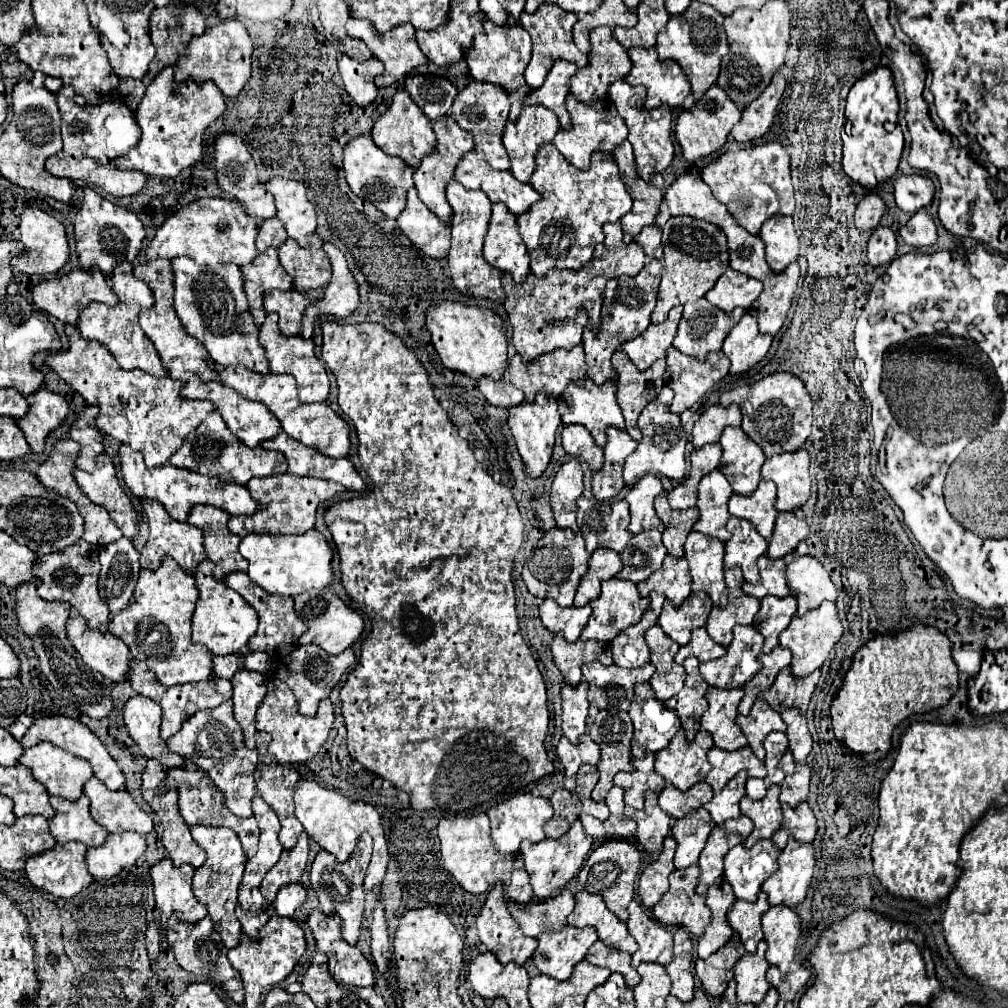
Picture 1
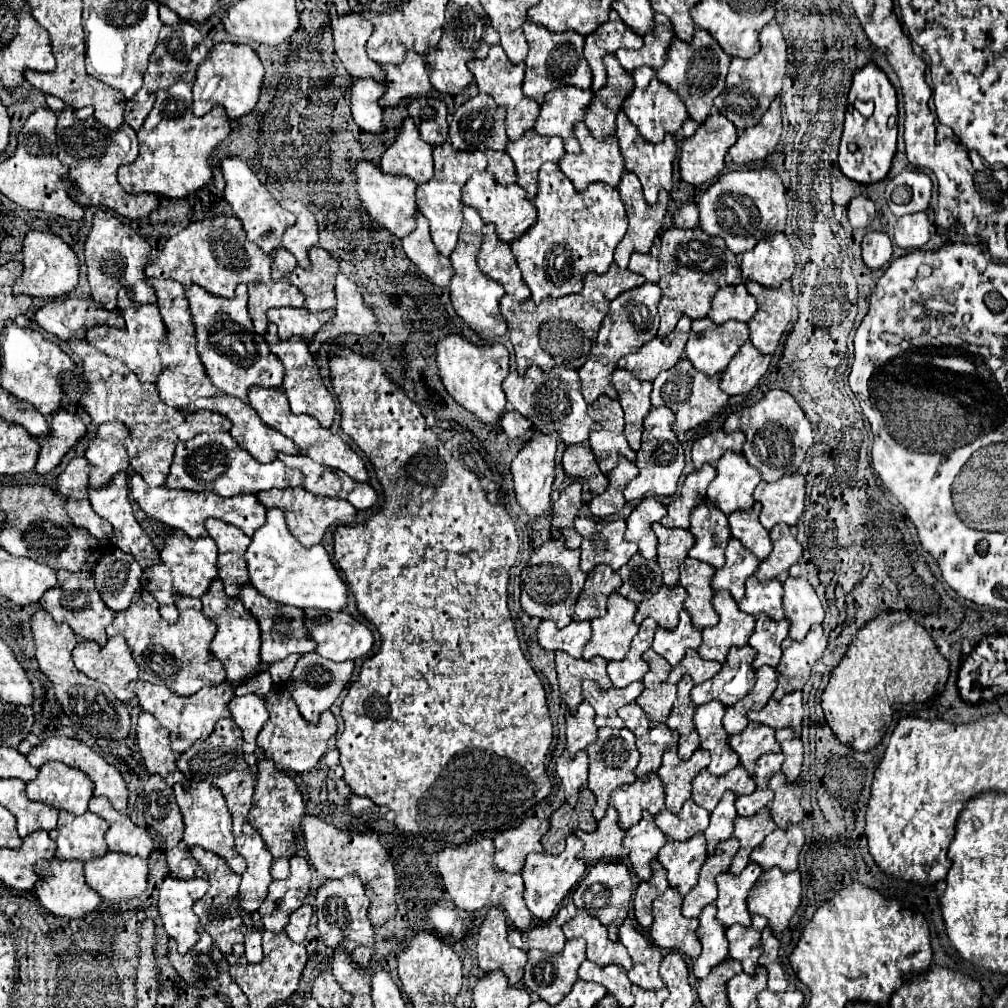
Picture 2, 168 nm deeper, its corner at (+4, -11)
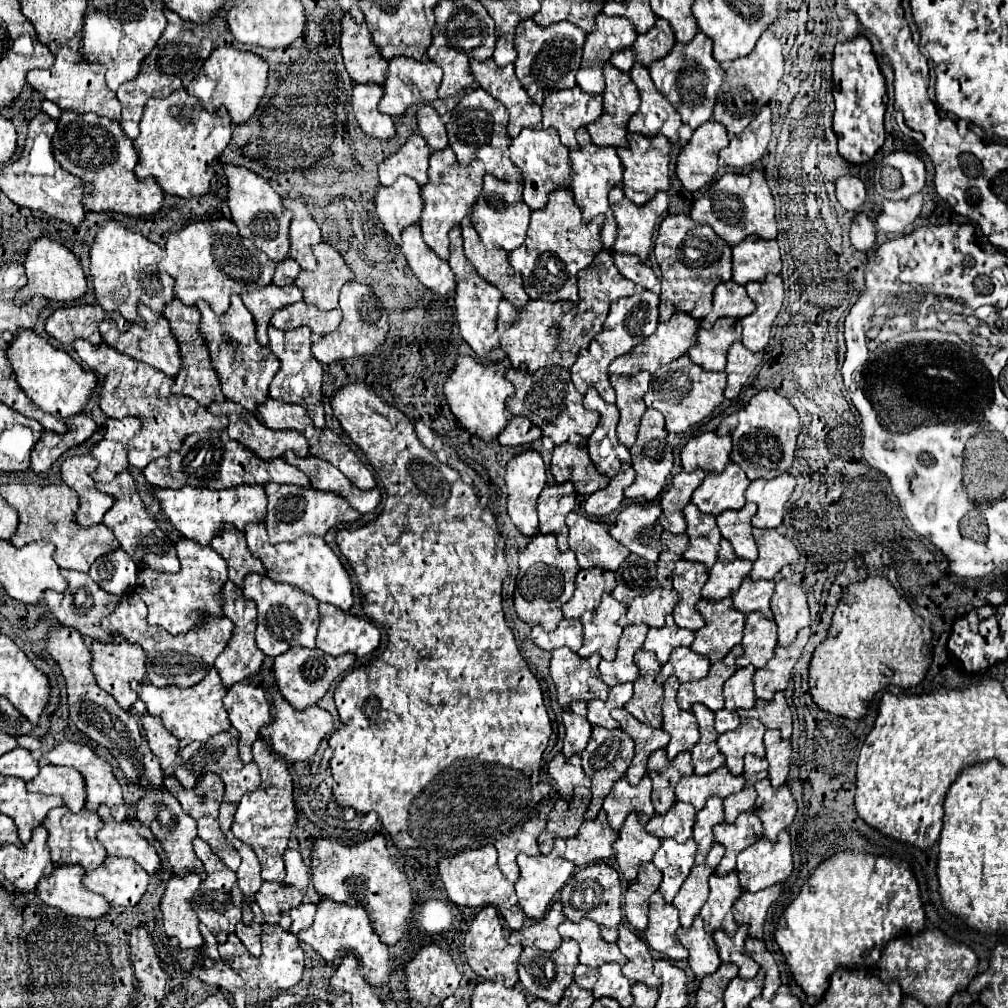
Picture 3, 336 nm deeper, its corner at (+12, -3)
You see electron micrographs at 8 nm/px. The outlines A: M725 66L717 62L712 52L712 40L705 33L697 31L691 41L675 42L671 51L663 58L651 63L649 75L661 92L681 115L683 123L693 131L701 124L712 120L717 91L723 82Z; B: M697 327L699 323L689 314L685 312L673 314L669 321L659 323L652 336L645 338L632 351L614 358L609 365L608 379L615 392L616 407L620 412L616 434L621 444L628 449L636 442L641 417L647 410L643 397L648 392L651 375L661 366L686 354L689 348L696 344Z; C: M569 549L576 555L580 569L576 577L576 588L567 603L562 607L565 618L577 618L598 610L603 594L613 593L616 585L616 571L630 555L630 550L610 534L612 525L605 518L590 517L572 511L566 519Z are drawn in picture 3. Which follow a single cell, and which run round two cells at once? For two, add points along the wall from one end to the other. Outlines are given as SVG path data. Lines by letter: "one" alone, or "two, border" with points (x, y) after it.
A: one
B: two, border (651, 374), (647, 370), (641, 370), (630, 375), (618, 373), (610, 373), (608, 375)
C: two, border (580, 569), (598, 566), (605, 567), (614, 572)

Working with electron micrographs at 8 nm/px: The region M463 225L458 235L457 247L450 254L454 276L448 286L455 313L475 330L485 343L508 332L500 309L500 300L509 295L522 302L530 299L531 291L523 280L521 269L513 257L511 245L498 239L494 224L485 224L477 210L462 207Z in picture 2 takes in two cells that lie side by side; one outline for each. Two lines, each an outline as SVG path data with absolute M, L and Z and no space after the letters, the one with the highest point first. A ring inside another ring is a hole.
M469 206L462 207L464 215L463 225L458 235L457 247L450 254L451 263L454 269L454 276L448 286L450 290L450 300L455 309L455 313L470 328L475 330L485 343L489 343L499 336L508 332L507 324L500 309L500 300L506 295L505 289L501 284L495 283L482 274L477 265L477 253L481 248L483 238L483 228L486 226L477 210Z
M486 224L482 235L481 248L476 258L479 270L487 278L501 284L506 295L513 300L522 302L530 299L531 291L523 280L511 245L498 239L494 224Z

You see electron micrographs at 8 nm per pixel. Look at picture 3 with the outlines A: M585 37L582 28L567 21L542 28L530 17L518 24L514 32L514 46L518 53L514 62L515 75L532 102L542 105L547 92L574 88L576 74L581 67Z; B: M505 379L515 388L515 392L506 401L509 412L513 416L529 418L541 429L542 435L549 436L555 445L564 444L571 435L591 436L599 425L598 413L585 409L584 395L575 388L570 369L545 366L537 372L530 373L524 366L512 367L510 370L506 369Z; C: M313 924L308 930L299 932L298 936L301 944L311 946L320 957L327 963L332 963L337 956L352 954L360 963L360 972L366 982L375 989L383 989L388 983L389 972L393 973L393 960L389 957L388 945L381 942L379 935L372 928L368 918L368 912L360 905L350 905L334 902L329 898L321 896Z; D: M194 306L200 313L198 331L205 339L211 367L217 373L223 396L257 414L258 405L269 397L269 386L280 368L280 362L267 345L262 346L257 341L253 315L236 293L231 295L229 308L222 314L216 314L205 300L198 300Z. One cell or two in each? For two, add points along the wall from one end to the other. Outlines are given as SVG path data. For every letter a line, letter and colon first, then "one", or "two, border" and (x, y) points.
A: one
B: one
C: one
D: one

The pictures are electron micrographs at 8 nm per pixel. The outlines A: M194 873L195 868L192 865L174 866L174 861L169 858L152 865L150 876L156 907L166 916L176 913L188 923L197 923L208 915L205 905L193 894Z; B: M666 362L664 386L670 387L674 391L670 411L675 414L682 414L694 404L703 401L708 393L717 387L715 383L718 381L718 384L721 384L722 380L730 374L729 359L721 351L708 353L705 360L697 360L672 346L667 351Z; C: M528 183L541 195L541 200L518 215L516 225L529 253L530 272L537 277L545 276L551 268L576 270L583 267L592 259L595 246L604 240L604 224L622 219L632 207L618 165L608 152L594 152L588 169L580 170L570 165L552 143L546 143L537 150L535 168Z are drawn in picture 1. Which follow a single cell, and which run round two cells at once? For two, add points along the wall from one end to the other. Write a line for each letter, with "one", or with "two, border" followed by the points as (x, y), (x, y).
A: one
B: one
C: one

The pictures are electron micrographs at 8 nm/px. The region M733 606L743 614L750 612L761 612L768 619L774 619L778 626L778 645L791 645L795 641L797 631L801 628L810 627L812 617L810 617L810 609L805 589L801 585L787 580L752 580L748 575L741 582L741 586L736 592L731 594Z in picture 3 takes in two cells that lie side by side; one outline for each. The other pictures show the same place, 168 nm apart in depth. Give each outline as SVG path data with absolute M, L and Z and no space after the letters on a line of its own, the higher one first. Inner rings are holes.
M748 575L741 582L736 592L731 594L733 606L743 614L761 612L768 619L773 619L771 611L771 599L773 597L776 582L773 580L752 580Z
M787 580L776 582L771 599L771 611L778 626L778 645L791 645L797 631L810 627L812 617L805 589Z

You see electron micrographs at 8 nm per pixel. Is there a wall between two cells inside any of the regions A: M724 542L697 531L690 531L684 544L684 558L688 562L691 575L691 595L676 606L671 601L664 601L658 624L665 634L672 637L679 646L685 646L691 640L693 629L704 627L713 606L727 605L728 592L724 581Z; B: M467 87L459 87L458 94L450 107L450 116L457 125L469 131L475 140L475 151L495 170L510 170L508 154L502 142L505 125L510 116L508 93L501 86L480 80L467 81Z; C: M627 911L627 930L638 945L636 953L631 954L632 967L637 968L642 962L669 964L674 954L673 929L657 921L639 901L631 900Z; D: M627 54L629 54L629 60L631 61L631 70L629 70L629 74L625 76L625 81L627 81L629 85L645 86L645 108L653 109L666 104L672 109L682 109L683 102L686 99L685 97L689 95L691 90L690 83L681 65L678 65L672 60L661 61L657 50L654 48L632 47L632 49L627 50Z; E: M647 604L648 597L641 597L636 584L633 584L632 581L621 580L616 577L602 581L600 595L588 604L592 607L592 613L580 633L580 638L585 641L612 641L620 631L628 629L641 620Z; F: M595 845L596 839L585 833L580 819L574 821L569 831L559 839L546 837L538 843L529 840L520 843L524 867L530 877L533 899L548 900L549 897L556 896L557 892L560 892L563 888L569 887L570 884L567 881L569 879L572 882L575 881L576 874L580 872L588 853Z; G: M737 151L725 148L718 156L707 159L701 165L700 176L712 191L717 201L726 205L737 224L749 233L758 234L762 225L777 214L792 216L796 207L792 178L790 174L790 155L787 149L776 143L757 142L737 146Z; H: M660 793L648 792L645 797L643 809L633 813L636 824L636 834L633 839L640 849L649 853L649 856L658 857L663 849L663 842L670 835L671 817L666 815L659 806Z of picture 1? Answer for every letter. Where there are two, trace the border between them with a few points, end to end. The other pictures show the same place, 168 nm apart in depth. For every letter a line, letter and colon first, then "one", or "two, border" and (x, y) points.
A: two, border (692, 592), (697, 590), (705, 592), (713, 605)
B: one
C: one
D: one
E: one
F: one
G: one
H: one

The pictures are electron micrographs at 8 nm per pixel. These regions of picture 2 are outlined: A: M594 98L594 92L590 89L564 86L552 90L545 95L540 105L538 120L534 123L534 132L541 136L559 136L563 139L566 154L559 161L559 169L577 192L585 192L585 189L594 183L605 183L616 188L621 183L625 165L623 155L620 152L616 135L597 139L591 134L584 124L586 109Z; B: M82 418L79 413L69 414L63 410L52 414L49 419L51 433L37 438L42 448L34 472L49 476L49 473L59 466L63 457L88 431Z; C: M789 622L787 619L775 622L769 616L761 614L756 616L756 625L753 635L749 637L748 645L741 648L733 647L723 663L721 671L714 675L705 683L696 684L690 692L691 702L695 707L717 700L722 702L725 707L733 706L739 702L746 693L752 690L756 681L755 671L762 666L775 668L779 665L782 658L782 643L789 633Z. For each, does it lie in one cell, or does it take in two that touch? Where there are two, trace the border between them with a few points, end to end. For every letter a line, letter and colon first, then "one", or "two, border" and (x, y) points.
A: two, border (582, 122), (579, 121), (573, 129), (581, 150), (578, 153), (566, 153)
B: one
C: two, border (748, 645), (755, 650), (751, 662), (754, 671)

